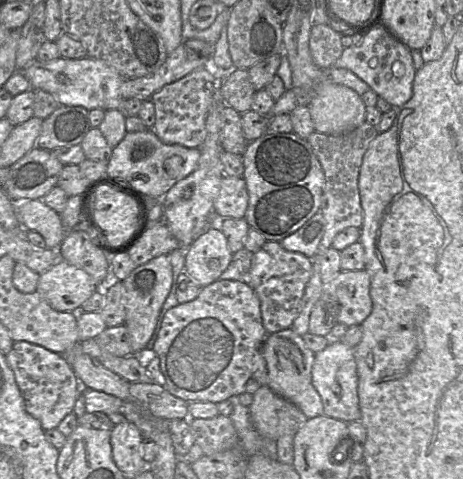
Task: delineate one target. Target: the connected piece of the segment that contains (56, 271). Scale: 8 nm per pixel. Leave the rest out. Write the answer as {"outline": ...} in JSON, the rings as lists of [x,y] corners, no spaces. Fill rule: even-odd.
{"outline":[[[58,259],[56,263],[40,274],[37,292],[57,311],[79,313],[82,304],[98,289],[98,285],[84,270]]]}

